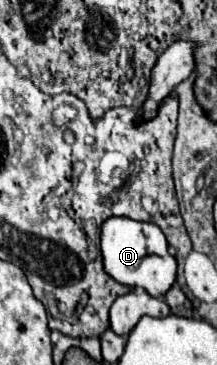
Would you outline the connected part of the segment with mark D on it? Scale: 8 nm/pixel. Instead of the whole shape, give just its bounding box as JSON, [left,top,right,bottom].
[101,216,177,298]

